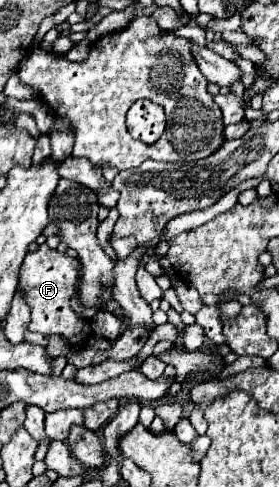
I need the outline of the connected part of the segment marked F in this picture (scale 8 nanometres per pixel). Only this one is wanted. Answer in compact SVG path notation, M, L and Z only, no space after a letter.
M42 243L36 251L26 253L22 267L20 267L20 289L24 295L24 301L30 305L30 331L38 331L44 335L60 335L68 339L70 343L78 345L80 335L84 331L84 321L72 311L70 297L76 293L78 287L78 275L80 265L76 257L68 257L66 253L60 253L58 249L50 249L46 243Z

